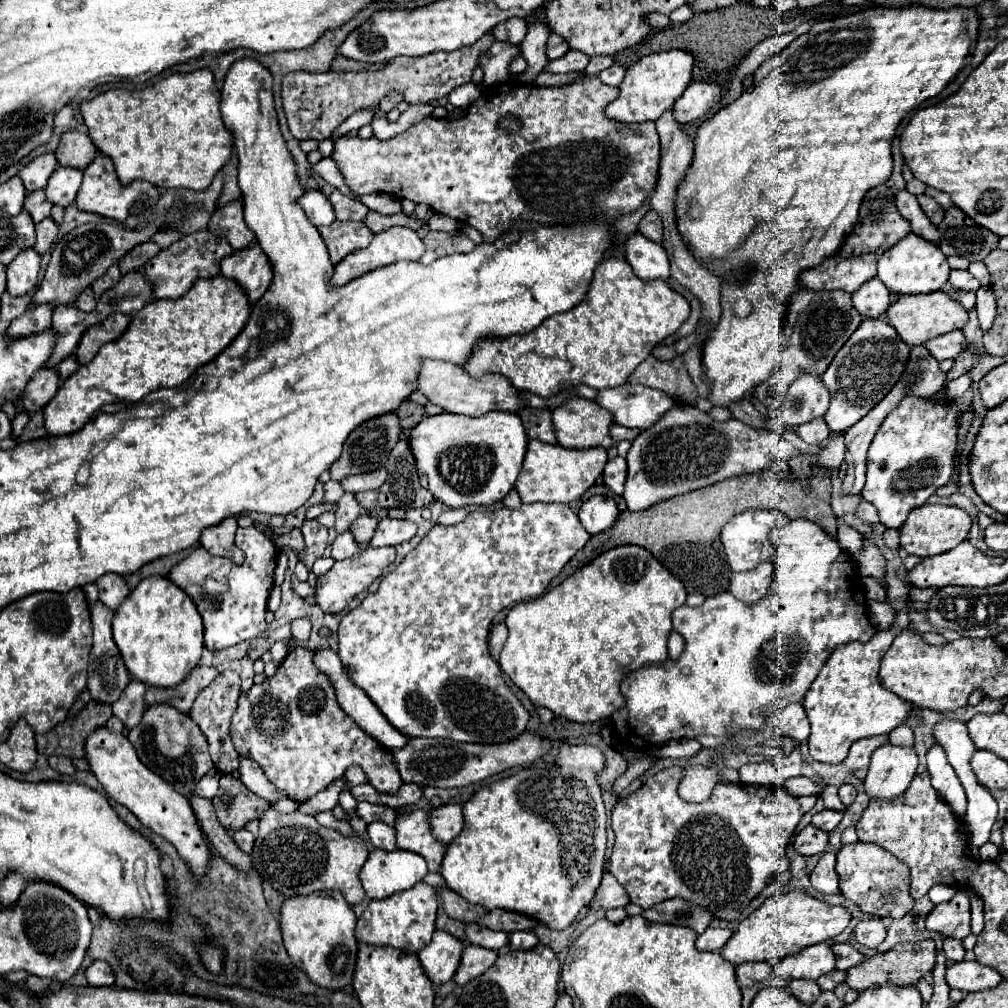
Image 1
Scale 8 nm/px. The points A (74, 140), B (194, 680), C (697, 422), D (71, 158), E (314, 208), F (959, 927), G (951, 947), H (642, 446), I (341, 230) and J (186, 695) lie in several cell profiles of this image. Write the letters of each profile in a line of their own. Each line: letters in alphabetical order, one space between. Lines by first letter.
A D
B J
C H
E
F
G
I

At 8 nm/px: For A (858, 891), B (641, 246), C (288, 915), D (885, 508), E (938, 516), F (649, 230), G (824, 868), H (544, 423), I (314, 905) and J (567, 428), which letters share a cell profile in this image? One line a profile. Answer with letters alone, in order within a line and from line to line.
A
B
C I
D
E
F
G
H
J

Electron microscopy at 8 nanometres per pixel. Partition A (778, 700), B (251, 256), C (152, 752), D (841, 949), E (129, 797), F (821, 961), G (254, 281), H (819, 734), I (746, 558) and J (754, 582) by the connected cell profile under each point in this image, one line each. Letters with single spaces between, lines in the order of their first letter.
A
B G
C
D
E
F
H
I
J

